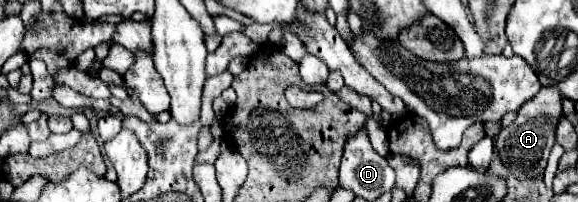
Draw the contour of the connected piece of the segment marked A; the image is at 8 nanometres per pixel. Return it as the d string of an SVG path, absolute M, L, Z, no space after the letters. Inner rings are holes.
M541 87L541 91L529 99L519 111L511 125L503 127L495 137L501 163L509 173L515 173L519 181L537 179L543 175L549 151L555 143L555 125L561 117L561 95L555 87Z

